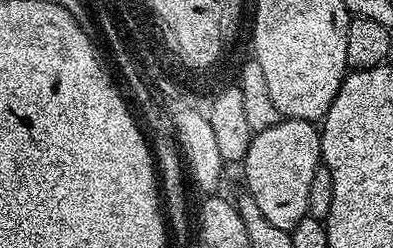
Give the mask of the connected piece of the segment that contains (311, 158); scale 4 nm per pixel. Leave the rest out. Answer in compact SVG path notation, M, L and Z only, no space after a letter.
M279 118L272 129L264 129L257 132L254 139L248 145L248 153L242 158L240 170L246 178L245 194L256 201L260 213L264 213L266 220L276 225L276 229L284 229L291 232L296 225L300 225L302 219L308 215L308 192L312 186L312 177L316 169L322 163L322 137L319 128L308 119Z

